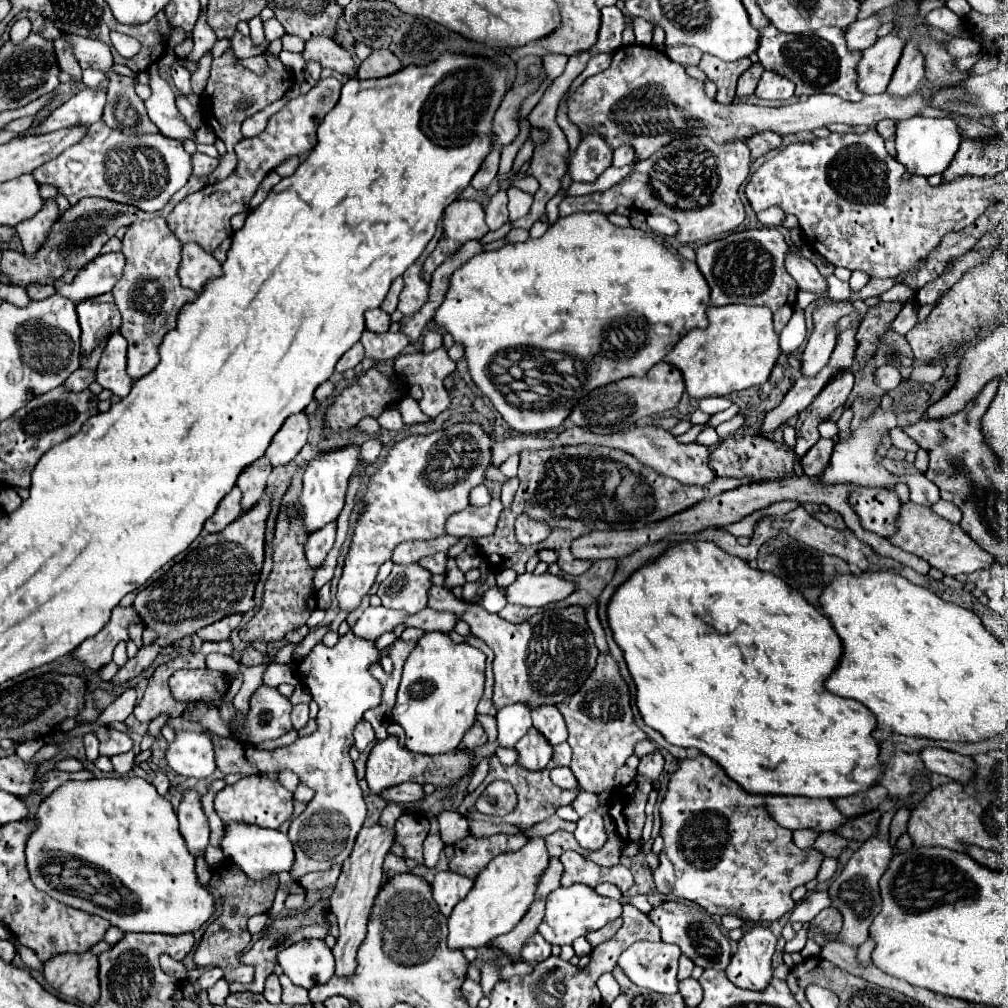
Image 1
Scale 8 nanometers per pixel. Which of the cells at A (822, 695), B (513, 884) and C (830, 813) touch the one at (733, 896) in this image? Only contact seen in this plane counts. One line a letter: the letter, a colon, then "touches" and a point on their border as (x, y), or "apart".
A: touches (729, 775)
B: apart
C: touches (772, 816)

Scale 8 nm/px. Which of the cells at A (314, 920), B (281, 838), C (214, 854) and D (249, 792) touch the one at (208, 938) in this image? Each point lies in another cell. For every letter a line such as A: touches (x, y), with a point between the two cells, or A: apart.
A: touches (246, 965)
B: touches (246, 874)
C: touches (220, 862)
D: apart

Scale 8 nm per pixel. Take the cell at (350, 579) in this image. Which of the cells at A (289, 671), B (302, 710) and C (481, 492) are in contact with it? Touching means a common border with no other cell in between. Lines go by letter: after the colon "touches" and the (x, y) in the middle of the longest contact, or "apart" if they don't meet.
A: apart
B: apart
C: touches (471, 491)

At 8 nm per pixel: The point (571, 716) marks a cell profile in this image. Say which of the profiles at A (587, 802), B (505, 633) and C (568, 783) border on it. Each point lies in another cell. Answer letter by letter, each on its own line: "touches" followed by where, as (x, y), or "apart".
A: touches (589, 791)
B: touches (583, 683)
C: touches (574, 777)

